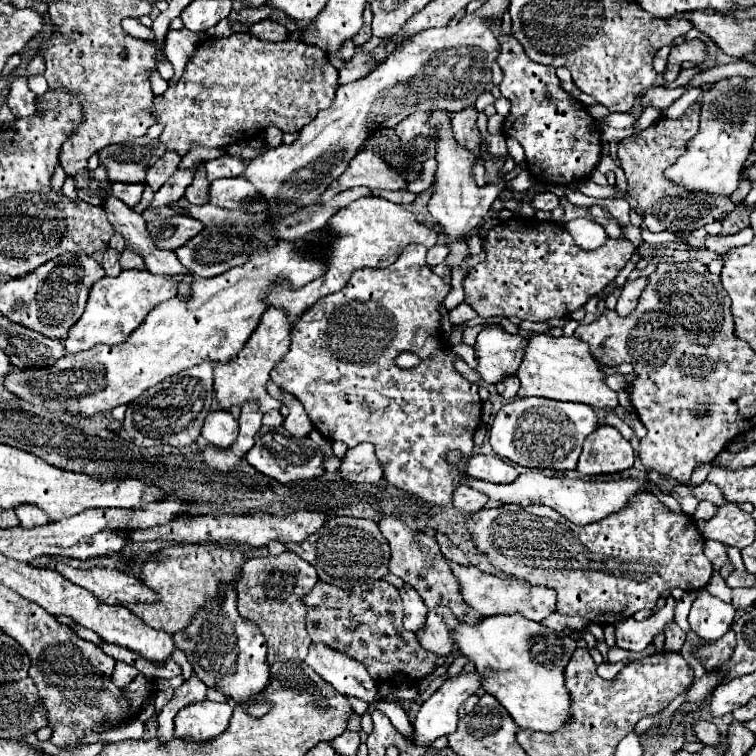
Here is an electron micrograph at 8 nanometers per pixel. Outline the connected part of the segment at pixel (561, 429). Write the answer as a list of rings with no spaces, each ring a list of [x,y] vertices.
[[[517,398],[505,404],[489,430],[489,444],[499,458],[527,468],[571,470],[581,454],[583,440],[597,428],[591,406],[579,402],[559,402],[551,398]]]

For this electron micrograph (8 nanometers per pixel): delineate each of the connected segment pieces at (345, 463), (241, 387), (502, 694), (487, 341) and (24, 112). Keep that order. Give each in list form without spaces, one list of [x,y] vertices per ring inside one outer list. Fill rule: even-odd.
[[[363,442],[351,450],[347,450],[345,458],[341,460],[339,474],[347,482],[379,482],[383,478],[383,470],[379,468],[379,462],[375,460],[375,450],[371,444]]]
[[[267,308],[257,324],[257,328],[253,330],[253,334],[249,336],[249,340],[245,342],[245,346],[241,348],[241,352],[237,352],[229,362],[217,362],[215,364],[215,396],[217,402],[223,410],[229,410],[231,406],[243,406],[245,402],[257,402],[261,412],[267,410],[279,410],[281,402],[273,400],[267,394],[267,382],[269,382],[269,372],[271,368],[287,354],[289,350],[289,328],[291,328],[291,320],[287,318],[287,314],[279,308]]]
[[[519,612],[487,616],[477,624],[459,622],[451,636],[457,650],[475,664],[477,674],[483,678],[483,690],[495,696],[521,728],[555,732],[569,718],[563,668],[577,648],[571,636],[527,620]]]
[[[487,328],[477,334],[475,370],[487,384],[495,384],[505,374],[515,374],[523,356],[523,338],[505,330]]]
[[[17,76],[11,86],[9,86],[9,94],[5,96],[5,104],[9,106],[9,110],[21,118],[21,116],[31,116],[35,112],[35,94],[29,90],[27,86],[27,78],[25,76]]]

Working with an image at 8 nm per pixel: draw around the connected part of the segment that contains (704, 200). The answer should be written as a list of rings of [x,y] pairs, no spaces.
[[[695,102],[679,120],[657,120],[647,130],[643,130],[637,138],[627,138],[619,142],[619,166],[627,176],[627,192],[641,206],[645,218],[649,220],[649,230],[669,230],[669,232],[691,232],[695,228],[703,228],[709,222],[723,220],[735,204],[729,198],[719,200],[719,196],[703,196],[703,192],[687,192],[677,184],[671,184],[663,172],[669,168],[683,152],[685,144],[695,136],[699,126],[701,106]]]

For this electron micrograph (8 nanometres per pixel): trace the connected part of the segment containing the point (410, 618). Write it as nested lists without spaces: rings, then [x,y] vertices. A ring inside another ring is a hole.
[[[405,584],[401,590],[401,600],[403,600],[403,608],[405,608],[405,618],[403,618],[403,626],[411,632],[417,632],[423,624],[425,624],[425,616],[427,616],[427,606],[423,604],[423,598],[415,592],[415,588],[411,588],[409,584]]]

